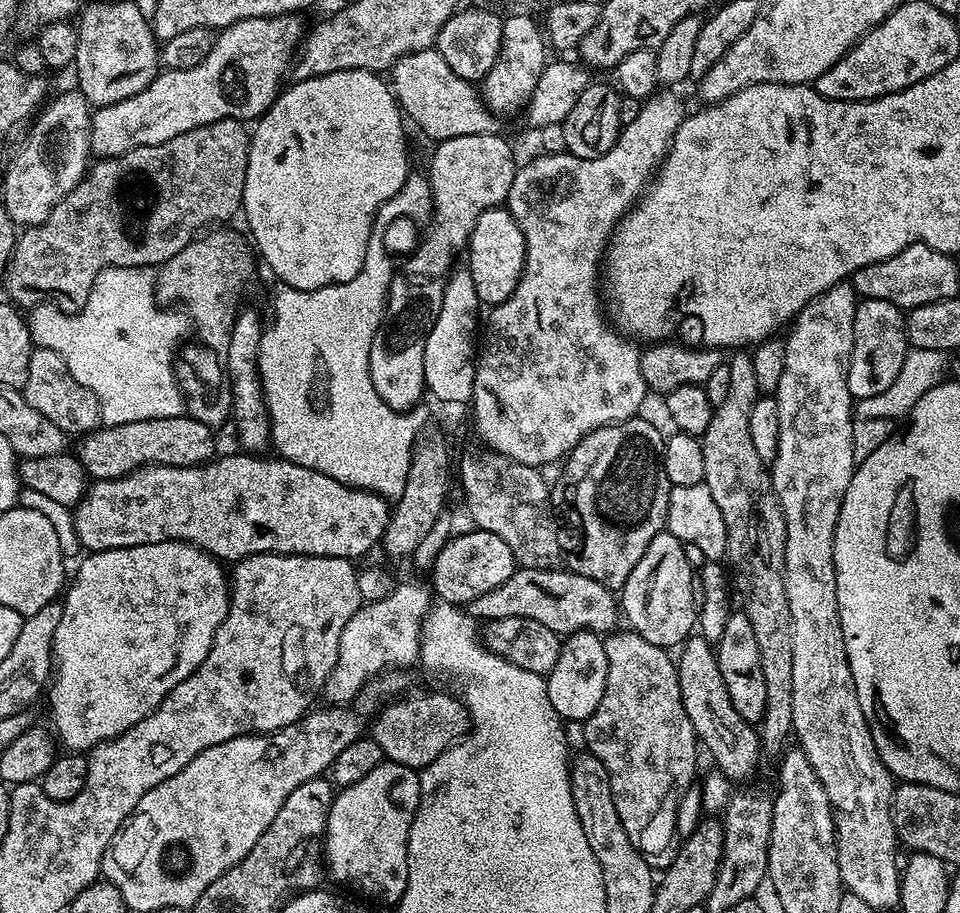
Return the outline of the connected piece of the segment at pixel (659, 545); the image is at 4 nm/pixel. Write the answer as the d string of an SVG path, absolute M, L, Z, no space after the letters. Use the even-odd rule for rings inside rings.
M666 530L659 532L654 542L646 546L646 554L642 554L638 566L630 570L630 578L626 578L623 588L619 589L618 604L622 609L623 619L628 619L627 627L646 638L646 642L654 642L654 646L665 650L683 645L684 641L693 635L698 624L698 592L695 587L692 589L692 580L694 584L694 569L686 560L686 550L682 541L674 538L674 534Z

